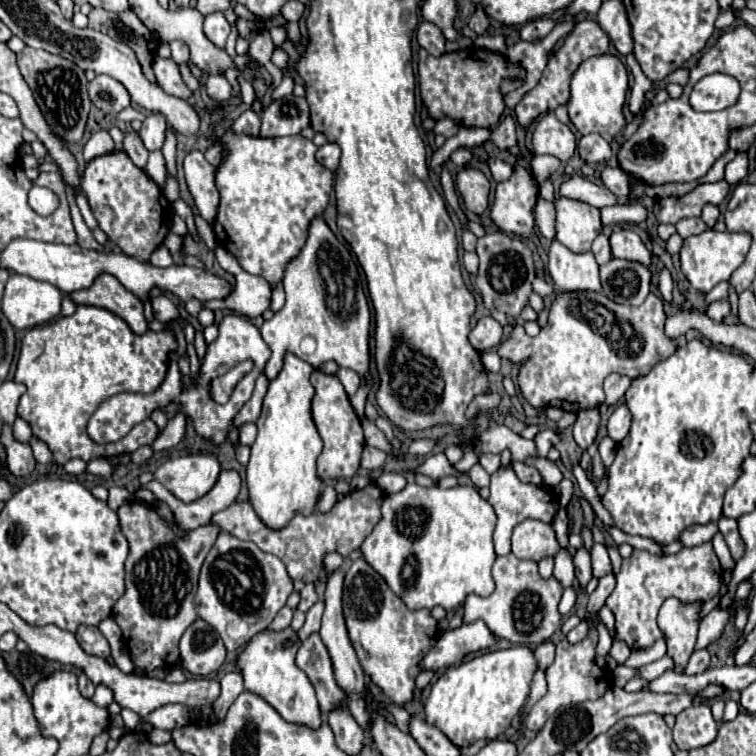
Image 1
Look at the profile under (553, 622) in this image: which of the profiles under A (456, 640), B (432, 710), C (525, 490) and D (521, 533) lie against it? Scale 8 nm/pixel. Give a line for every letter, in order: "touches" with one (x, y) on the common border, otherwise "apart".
A: touches (485, 625)
B: touches (523, 644)
C: touches (503, 555)
D: touches (523, 558)

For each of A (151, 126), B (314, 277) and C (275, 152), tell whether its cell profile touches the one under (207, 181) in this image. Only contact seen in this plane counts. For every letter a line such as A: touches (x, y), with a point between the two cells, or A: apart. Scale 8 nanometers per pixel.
A: apart
B: apart
C: touches (218, 195)

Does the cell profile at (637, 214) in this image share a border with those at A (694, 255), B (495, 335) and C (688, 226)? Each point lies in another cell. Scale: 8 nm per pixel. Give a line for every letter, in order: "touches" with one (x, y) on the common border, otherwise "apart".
A: apart
B: apart
C: apart

